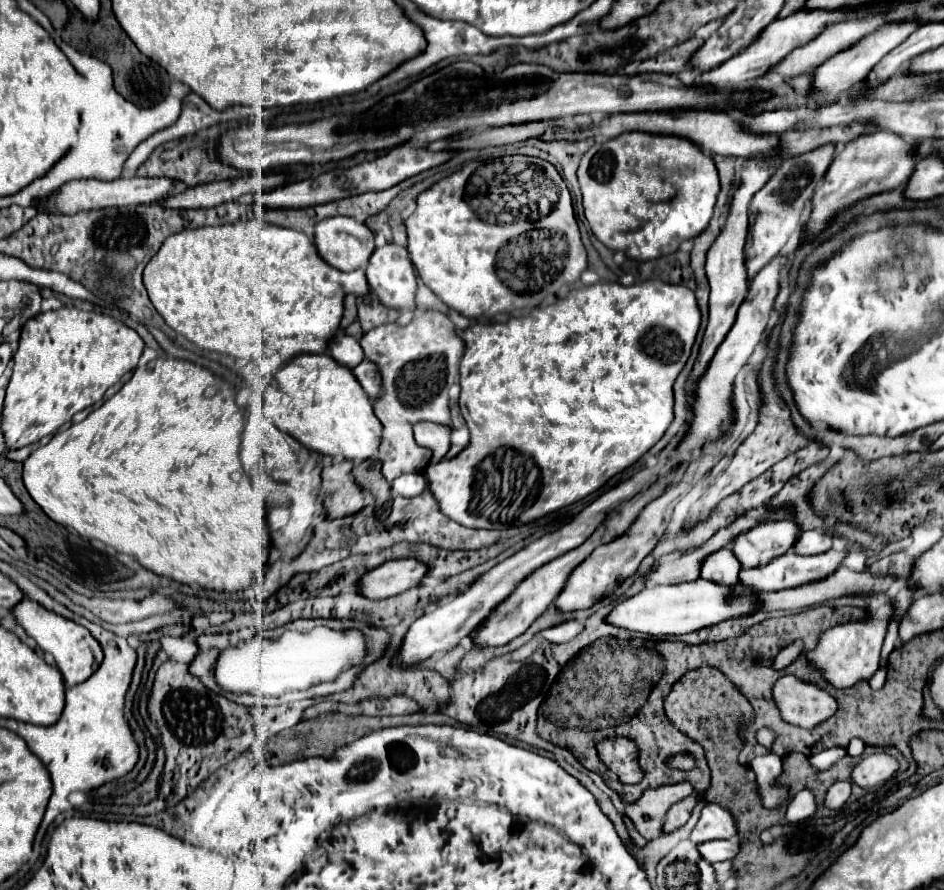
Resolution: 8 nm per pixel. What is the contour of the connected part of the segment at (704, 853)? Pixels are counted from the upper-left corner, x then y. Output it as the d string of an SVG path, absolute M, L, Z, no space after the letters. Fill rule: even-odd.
M707 841L707 843L701 843L697 845L697 851L701 853L701 857L707 861L707 863L717 863L717 861L727 861L727 859L733 859L739 851L739 845L737 841Z

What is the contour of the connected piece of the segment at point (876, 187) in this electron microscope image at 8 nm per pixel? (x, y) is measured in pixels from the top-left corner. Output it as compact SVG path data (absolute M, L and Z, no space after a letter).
M873 129L869 133L863 133L861 137L855 137L853 141L845 143L835 153L835 157L825 173L823 185L817 189L817 193L813 197L813 213L809 219L811 233L823 231L827 221L843 207L847 207L863 197L871 197L881 191L897 189L903 181L907 181L913 175L917 159L919 159L917 143L909 143L883 129Z

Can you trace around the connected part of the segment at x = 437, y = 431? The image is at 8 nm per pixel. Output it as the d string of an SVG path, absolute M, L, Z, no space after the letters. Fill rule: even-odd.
M421 421L413 427L415 441L421 447L429 447L432 451L429 465L438 463L451 447L451 427L449 425L437 425L431 421Z

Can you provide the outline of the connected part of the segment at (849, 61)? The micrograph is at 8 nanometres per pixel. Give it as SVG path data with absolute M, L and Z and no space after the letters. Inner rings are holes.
M919 21L885 23L885 29L877 29L877 31L869 33L863 39L855 41L855 45L851 45L849 49L843 49L843 53L833 55L813 75L813 87L815 87L815 95L813 97L825 97L827 101L839 101L839 97L843 95L845 89L849 89L851 85L855 85L861 79L865 79L869 75L869 71L873 69L873 65L879 63L883 55L887 55L897 45L901 45L921 25L925 25L925 23L919 23Z

